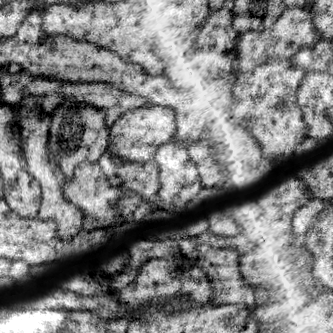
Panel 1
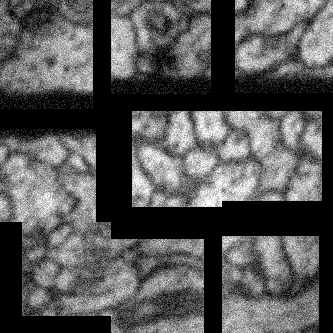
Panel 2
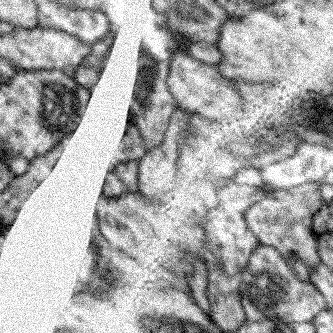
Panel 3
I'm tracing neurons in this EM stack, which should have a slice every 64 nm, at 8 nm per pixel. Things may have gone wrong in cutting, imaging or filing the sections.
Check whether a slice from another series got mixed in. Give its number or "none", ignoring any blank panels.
none

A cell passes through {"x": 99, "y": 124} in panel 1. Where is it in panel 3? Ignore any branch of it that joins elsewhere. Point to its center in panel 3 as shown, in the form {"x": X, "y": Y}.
{"x": 310, "y": 163}

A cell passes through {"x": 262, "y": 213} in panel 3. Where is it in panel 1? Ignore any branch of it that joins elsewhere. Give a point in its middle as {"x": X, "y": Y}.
{"x": 34, "y": 127}

